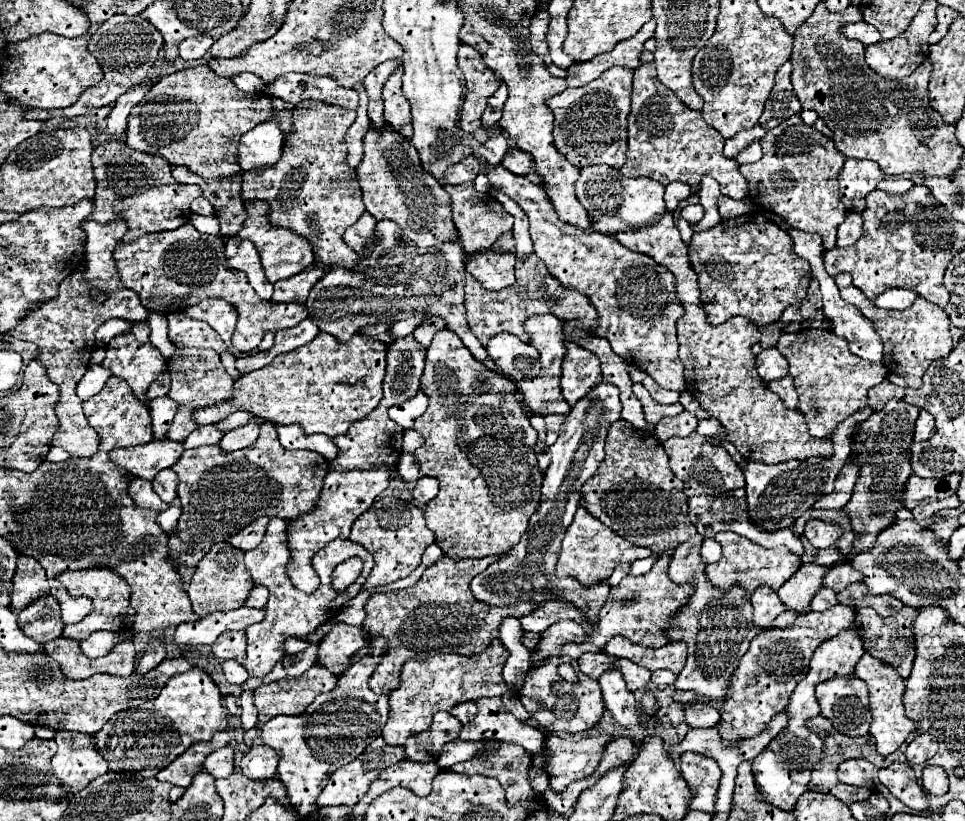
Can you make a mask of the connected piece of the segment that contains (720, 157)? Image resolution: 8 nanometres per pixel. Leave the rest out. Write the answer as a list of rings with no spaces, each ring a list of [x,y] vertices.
[[[654,62],[642,64],[634,70],[632,112],[628,116],[628,150],[626,164],[620,172],[628,178],[652,178],[664,186],[670,182],[686,182],[694,190],[700,186],[702,176],[710,174],[721,185],[721,193],[734,200],[748,196],[748,182],[740,174],[735,159],[726,158],[720,132],[708,126],[700,112],[690,110],[656,78]]]

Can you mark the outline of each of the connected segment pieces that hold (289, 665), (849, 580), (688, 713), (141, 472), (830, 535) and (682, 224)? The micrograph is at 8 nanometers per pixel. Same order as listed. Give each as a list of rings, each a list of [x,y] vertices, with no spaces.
[[[310,644],[308,650],[296,654],[296,656],[284,656],[284,668],[288,676],[302,676],[310,666],[316,664],[318,648],[316,644]]]
[[[838,564],[838,566],[832,566],[828,574],[824,576],[824,586],[840,592],[846,586],[860,582],[860,580],[862,580],[862,574],[856,572],[856,568],[852,568],[850,564]]]
[[[696,702],[684,710],[684,720],[690,728],[712,728],[718,724],[720,712],[706,702]]]
[[[152,440],[150,444],[114,449],[111,461],[144,480],[152,480],[160,470],[172,468],[184,452],[184,446],[172,440]]]
[[[808,522],[806,538],[816,548],[828,548],[842,537],[842,529],[838,525],[826,522]]]
[[[679,207],[673,212],[674,224],[680,230],[682,240],[688,244],[692,238],[692,228],[690,228],[690,224],[680,215],[680,211],[681,208]]]

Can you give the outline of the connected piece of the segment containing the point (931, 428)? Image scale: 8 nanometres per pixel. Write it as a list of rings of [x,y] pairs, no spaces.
[[[920,410],[920,416],[916,420],[916,430],[914,430],[914,442],[924,442],[932,438],[934,432],[936,432],[936,426],[934,426],[932,414],[928,414],[926,410]]]

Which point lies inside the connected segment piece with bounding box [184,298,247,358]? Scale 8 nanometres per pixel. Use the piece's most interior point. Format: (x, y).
(215, 311)

